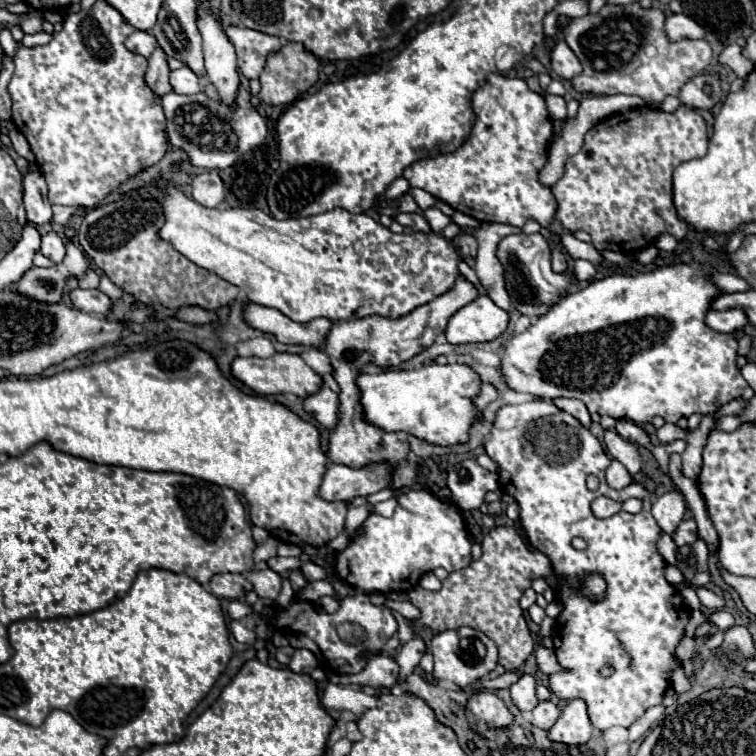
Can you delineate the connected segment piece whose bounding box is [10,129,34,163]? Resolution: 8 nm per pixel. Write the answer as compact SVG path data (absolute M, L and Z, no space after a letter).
M10 131L10 139L12 139L12 147L14 147L14 151L20 155L20 157L24 157L28 163L34 163L34 153L30 151L30 145L26 143L26 139L24 139L24 135L20 133L20 131Z

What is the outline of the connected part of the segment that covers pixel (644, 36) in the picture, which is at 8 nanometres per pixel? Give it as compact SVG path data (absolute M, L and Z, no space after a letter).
M638 3L628 5L604 5L598 15L586 15L580 19L572 19L572 23L564 31L564 39L568 47L580 59L584 71L572 79L572 85L580 93L594 93L594 95L636 95L650 103L662 103L666 95L678 95L682 83L686 79L702 73L712 57L712 49L706 41L678 41L670 43L666 35L662 35L664 27L664 11L650 7L642 9Z

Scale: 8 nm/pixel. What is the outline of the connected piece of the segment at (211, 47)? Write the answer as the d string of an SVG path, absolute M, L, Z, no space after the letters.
M198 11L198 29L204 41L206 77L216 87L220 101L228 107L234 107L240 85L234 47L226 39L222 25L208 11Z

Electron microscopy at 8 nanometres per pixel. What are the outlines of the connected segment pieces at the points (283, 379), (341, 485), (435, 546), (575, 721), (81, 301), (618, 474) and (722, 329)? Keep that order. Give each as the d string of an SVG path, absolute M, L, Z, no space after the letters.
M274 353L268 359L260 357L236 357L232 361L232 375L244 383L248 389L252 389L258 395L276 395L276 393L292 393L302 399L302 395L310 395L310 391L318 391L318 383L322 383L320 375L312 371L300 355L292 353Z
M374 463L370 467L352 469L346 465L330 465L318 489L324 501L352 501L354 497L368 497L388 487L390 465Z
M410 489L398 495L392 517L370 515L366 519L350 545L336 557L336 571L342 581L364 593L410 591L424 573L436 567L444 567L448 573L468 567L472 563L470 549L472 543L460 509L424 489Z
M572 699L562 709L558 721L548 731L552 741L566 745L582 745L592 737L592 723L586 713L586 703L582 699Z
M78 287L78 289L74 289L70 293L70 297L72 297L74 305L80 311L86 311L86 313L98 313L98 315L102 313L102 315L108 315L110 309L112 309L112 301L104 293L100 293L98 289L84 291L84 289Z
M612 459L612 465L606 469L606 483L612 489L624 489L624 487L628 487L632 483L632 477L630 477L630 473L626 471L626 467L620 461Z
M728 309L728 311L708 311L706 325L718 333L734 333L748 323L744 311Z

